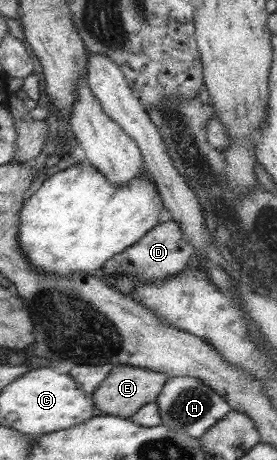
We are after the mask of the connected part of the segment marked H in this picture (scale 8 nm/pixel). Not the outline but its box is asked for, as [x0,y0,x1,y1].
[154,377,231,439]

